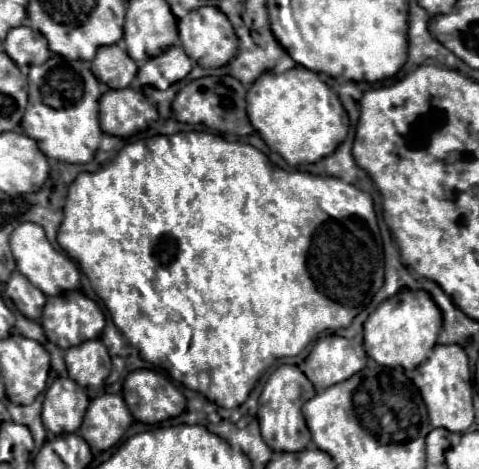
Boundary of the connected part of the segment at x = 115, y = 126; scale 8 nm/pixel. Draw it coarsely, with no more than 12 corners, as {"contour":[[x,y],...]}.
{"contour":[[110,89],[100,97],[100,127],[132,137],[158,119],[142,91]]}

